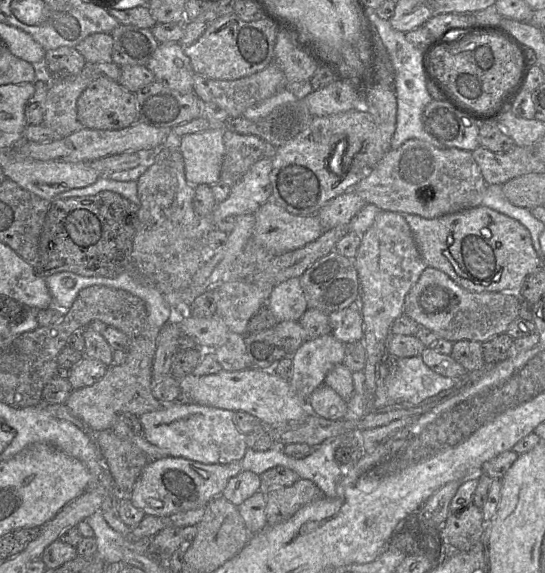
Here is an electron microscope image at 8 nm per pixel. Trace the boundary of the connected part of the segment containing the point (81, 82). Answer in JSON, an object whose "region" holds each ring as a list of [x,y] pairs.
{"region":[[[86,62],[84,68],[77,76],[73,79],[65,79],[64,81],[55,81],[50,75],[49,81],[46,82],[48,90],[44,103],[44,117],[42,124],[62,137],[81,129],[82,125],[77,119],[77,100],[80,95],[91,82],[100,77],[107,77],[115,82],[119,82],[120,76],[120,66],[114,62]]]}

